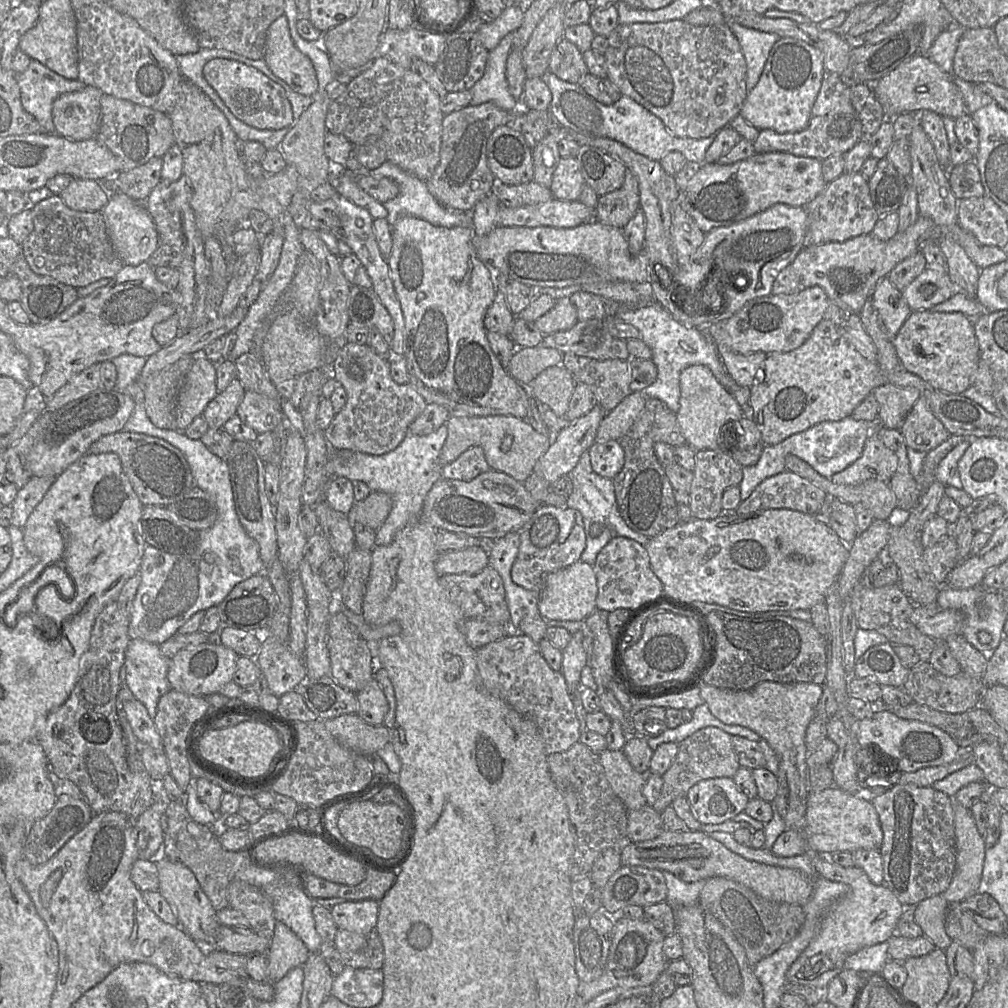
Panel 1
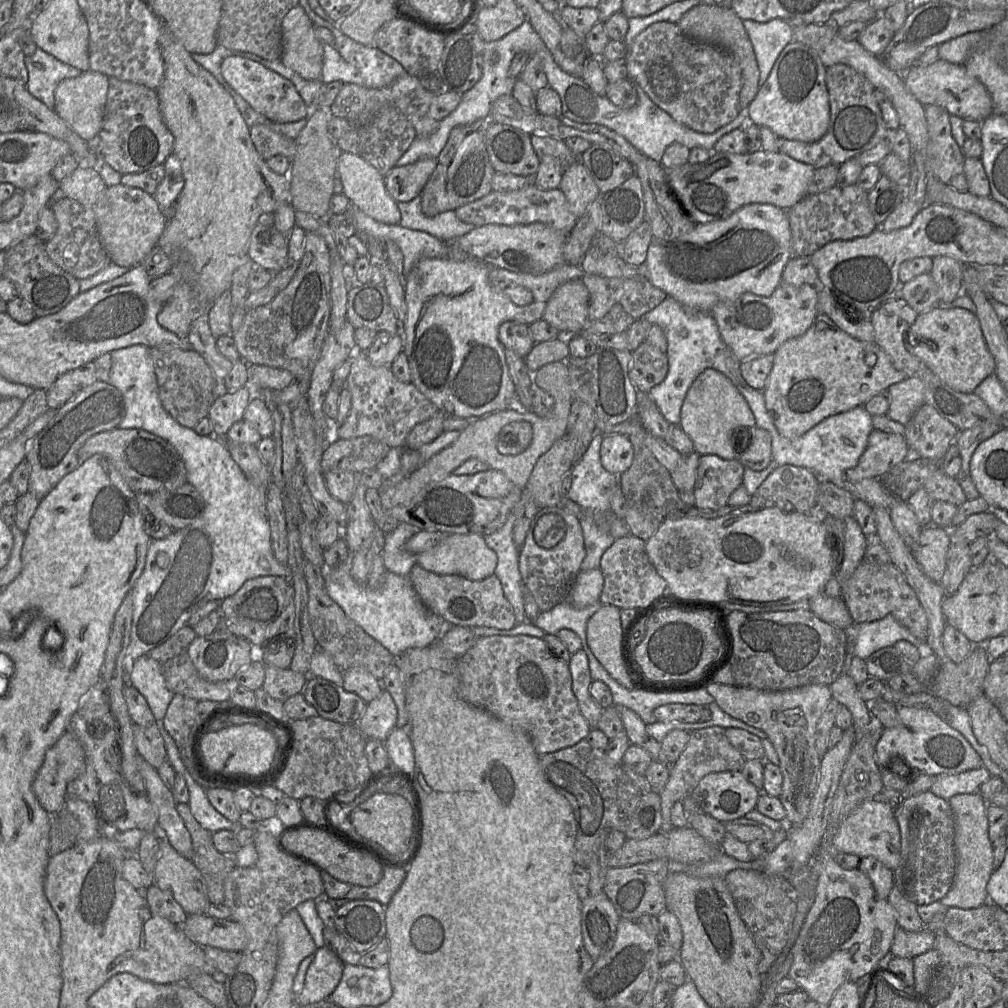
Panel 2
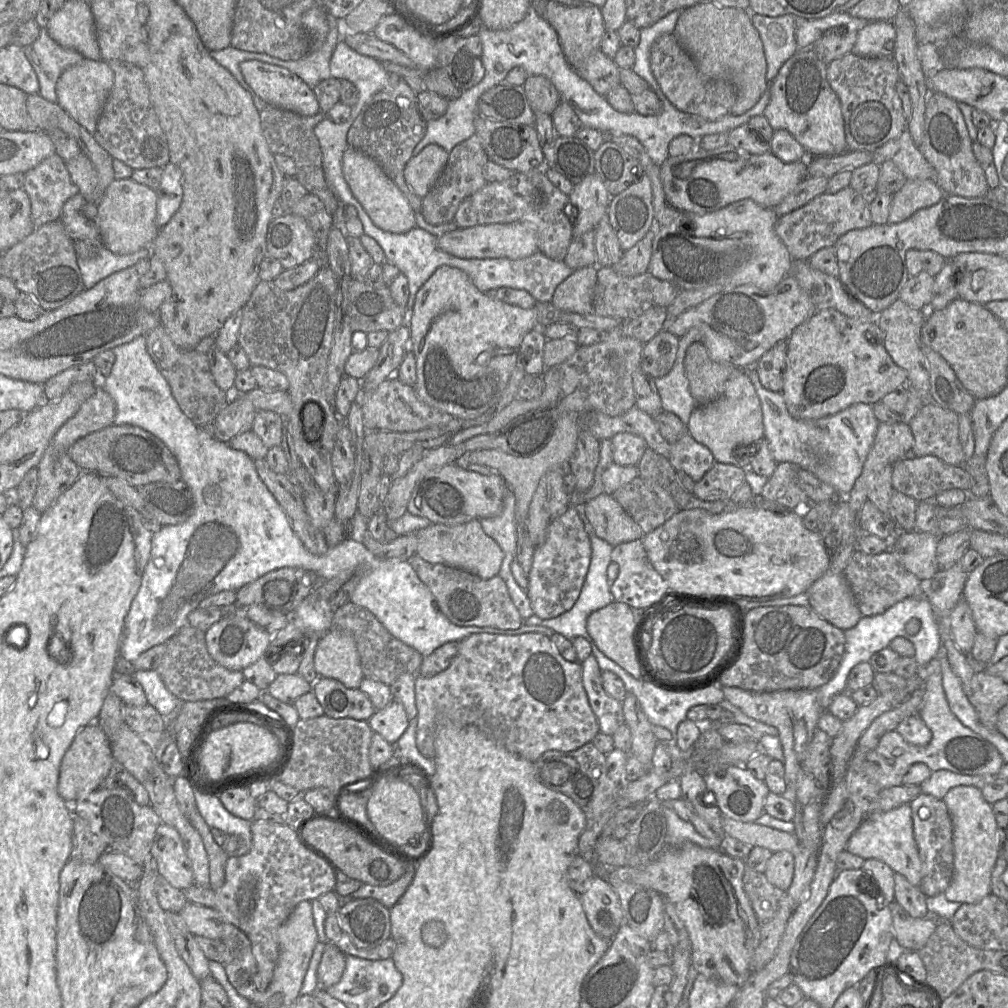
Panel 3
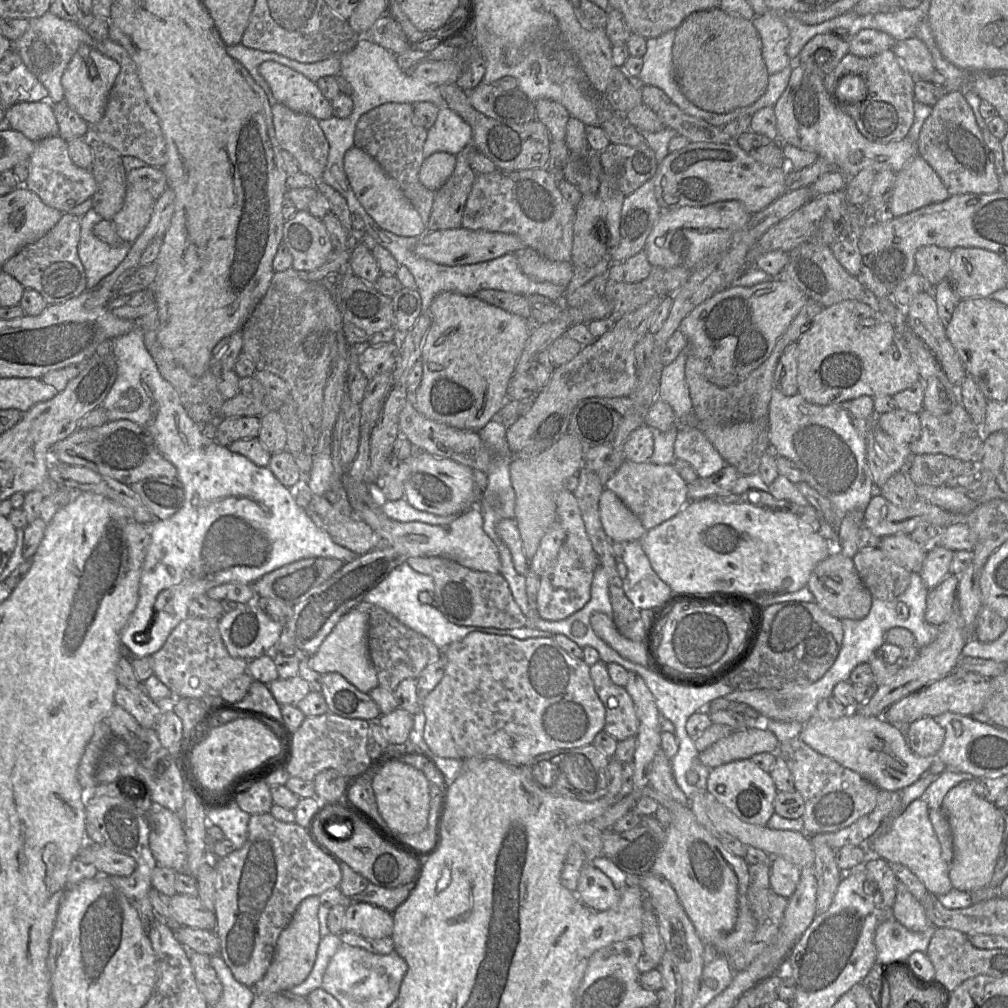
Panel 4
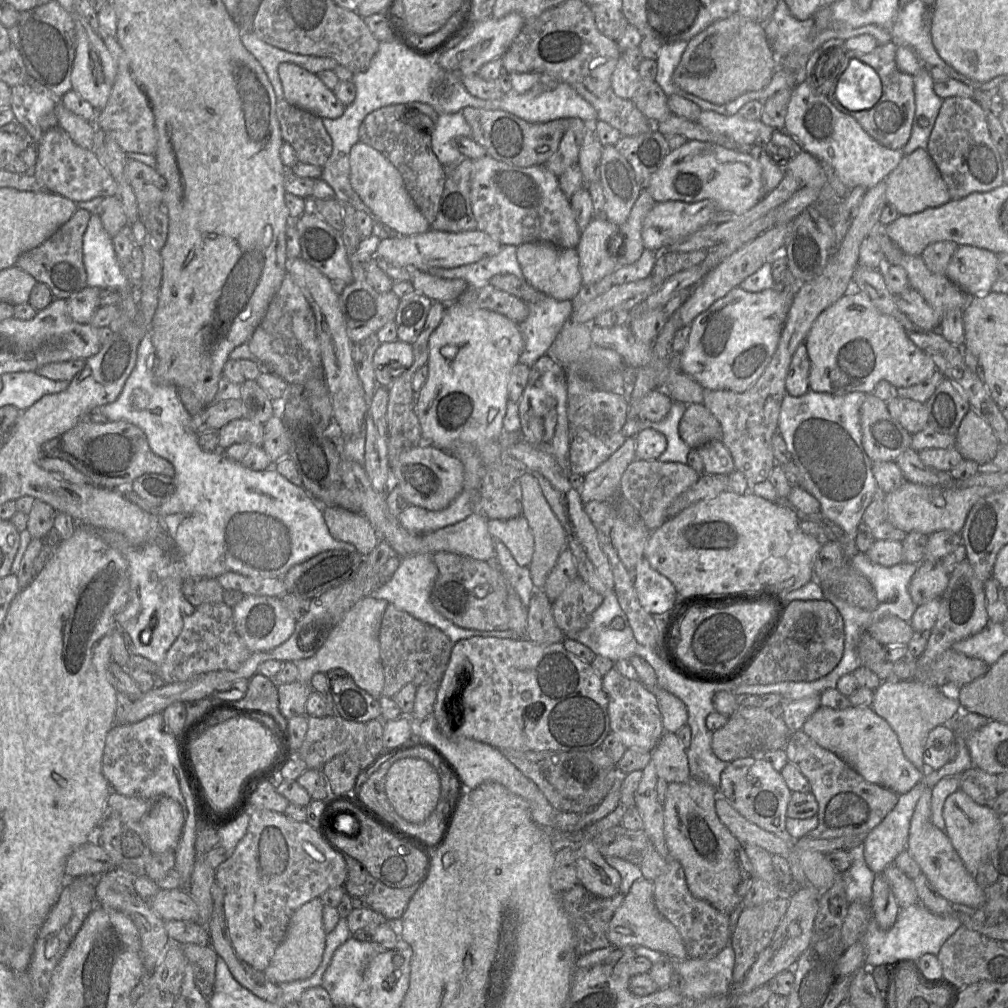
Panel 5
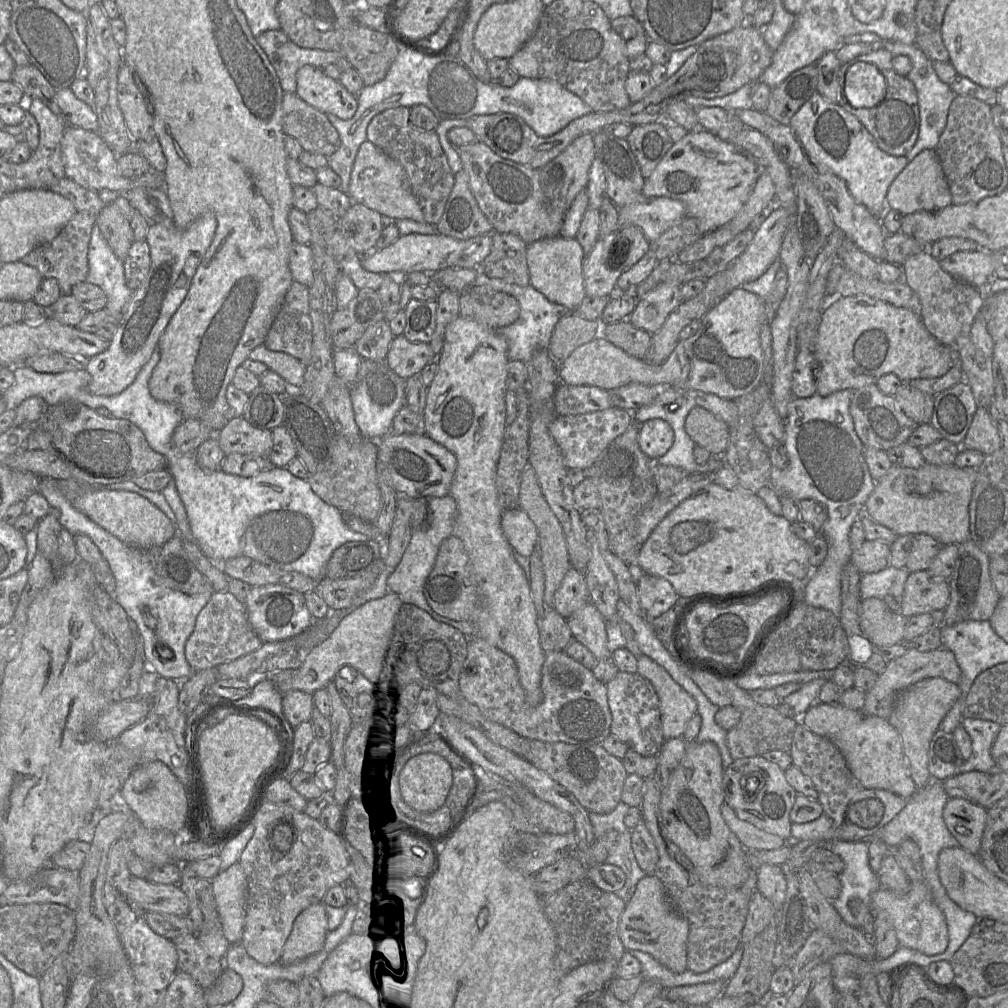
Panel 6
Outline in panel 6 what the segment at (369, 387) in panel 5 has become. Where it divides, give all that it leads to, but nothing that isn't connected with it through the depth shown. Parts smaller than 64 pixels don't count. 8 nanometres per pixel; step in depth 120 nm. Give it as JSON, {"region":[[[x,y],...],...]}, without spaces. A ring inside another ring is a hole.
{"region":[[[384,318],[370,325],[356,341],[354,348],[361,358],[383,361],[394,337],[388,321]]]}

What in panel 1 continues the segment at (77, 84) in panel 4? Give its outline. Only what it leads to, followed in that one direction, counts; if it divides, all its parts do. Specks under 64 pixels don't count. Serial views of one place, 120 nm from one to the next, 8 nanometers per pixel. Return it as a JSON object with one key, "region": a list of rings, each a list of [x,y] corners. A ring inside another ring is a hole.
{"region":[[[94,86],[59,95],[53,102],[52,121],[56,134],[75,141],[97,137],[103,92]]]}

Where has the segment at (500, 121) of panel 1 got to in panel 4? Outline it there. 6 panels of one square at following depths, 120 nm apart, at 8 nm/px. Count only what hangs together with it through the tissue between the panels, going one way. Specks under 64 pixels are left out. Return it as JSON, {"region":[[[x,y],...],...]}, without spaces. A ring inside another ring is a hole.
{"region":[[[471,143],[456,155],[451,176],[435,191],[428,230],[445,230],[462,227],[464,207],[477,174],[471,168],[469,155],[476,149]]]}

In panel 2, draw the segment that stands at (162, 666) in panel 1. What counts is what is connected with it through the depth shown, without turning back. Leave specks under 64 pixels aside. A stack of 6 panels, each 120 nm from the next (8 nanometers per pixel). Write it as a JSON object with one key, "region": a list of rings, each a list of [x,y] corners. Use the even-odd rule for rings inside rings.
{"region":[[[142,655],[134,662],[130,680],[146,699],[155,720],[162,721],[174,696],[166,685],[162,664]]]}

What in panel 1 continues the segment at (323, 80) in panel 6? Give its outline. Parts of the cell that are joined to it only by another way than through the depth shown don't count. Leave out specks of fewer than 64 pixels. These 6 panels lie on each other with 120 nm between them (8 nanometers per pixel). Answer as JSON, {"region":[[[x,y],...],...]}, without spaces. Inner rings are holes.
{"region":[[[214,58],[204,65],[203,76],[230,112],[245,124],[261,130],[294,125],[292,106],[285,91],[258,69],[237,60]]]}

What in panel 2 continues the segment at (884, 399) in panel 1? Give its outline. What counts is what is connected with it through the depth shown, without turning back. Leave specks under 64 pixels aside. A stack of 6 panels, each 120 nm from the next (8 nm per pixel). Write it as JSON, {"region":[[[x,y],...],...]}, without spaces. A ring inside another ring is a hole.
{"region":[[[909,376],[887,390],[890,401],[887,416],[906,426],[916,411],[925,403],[924,382],[918,376]]]}

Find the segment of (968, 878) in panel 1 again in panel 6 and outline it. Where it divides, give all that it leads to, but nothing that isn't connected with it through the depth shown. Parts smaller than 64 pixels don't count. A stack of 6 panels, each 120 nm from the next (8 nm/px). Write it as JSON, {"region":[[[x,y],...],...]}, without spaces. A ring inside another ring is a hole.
{"region":[[[949,798],[944,809],[944,822],[966,851],[977,855],[986,826],[987,809],[963,798]]]}

